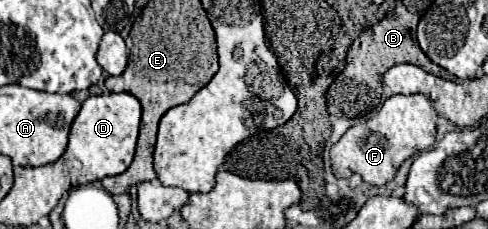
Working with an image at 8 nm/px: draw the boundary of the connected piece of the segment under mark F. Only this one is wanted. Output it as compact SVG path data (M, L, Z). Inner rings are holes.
M393 95L393 97L389 97L375 117L371 117L369 121L365 121L361 125L351 127L333 145L331 163L333 163L335 177L351 177L351 173L359 173L363 177L363 181L367 181L371 185L377 185L377 187L387 185L389 181L393 181L393 177L397 175L397 171L405 159L409 159L415 151L427 149L435 143L435 121L437 121L437 113L425 95Z

